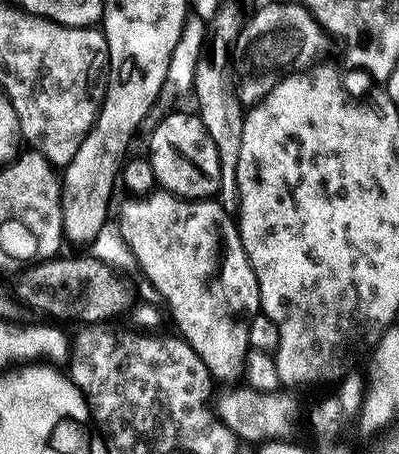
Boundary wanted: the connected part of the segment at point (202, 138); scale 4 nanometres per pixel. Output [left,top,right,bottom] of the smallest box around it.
[147,112,220,200]

